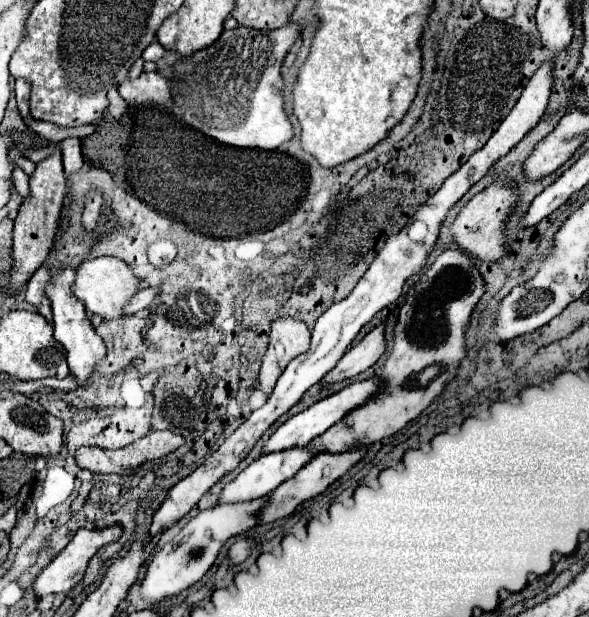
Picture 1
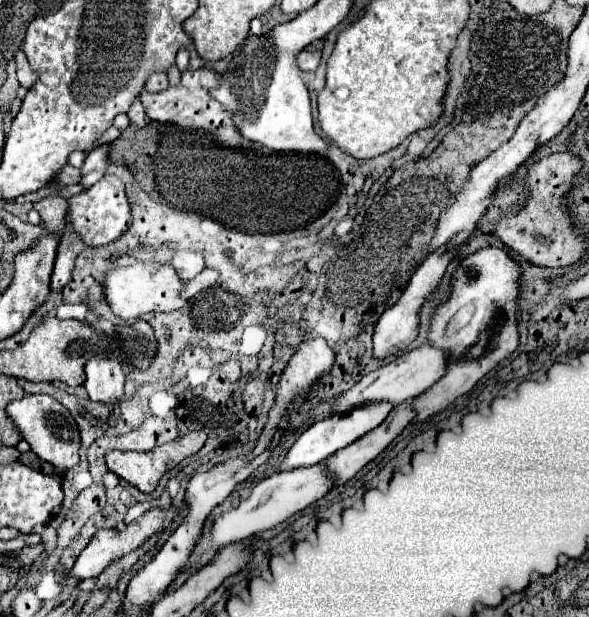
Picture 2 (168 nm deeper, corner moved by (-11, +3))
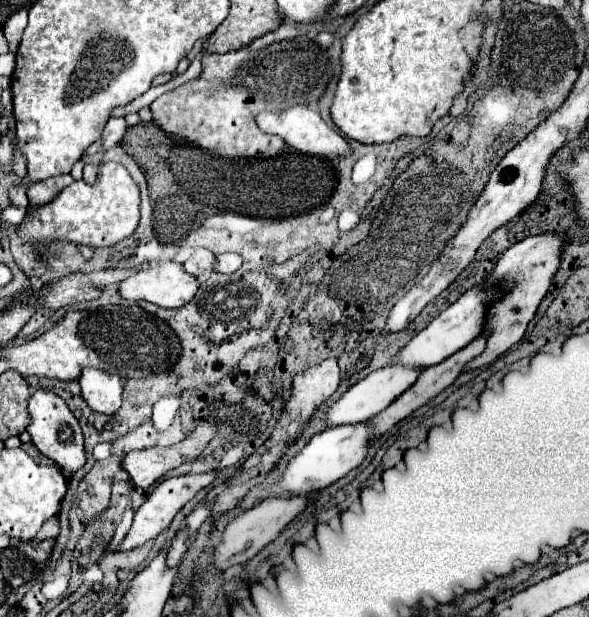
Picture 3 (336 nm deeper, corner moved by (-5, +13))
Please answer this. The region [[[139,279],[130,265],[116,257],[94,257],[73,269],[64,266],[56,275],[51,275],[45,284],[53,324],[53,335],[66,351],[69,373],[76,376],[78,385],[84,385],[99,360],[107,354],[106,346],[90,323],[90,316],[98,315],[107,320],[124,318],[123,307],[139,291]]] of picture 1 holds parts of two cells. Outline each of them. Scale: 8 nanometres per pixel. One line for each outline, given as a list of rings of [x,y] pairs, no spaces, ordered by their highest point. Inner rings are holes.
[[[94,257],[75,269],[75,280],[71,292],[84,304],[88,316],[98,315],[107,320],[124,318],[123,307],[139,291],[139,279],[130,265],[116,257]]]
[[[64,266],[56,275],[51,275],[45,284],[45,295],[48,297],[53,324],[53,335],[57,342],[62,344],[66,351],[66,360],[69,373],[76,376],[78,385],[84,385],[91,379],[91,374],[99,360],[107,354],[106,346],[90,323],[84,304],[74,297],[71,292],[72,283],[75,280],[75,269]]]

